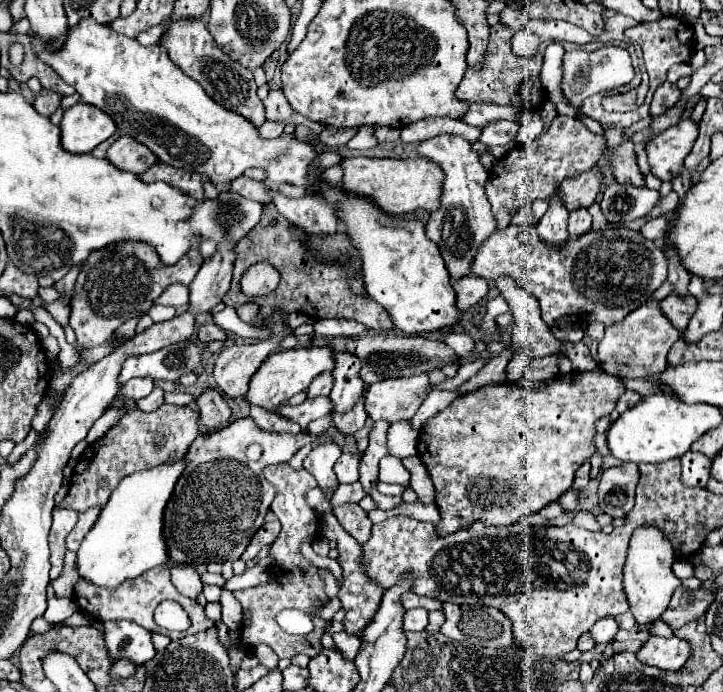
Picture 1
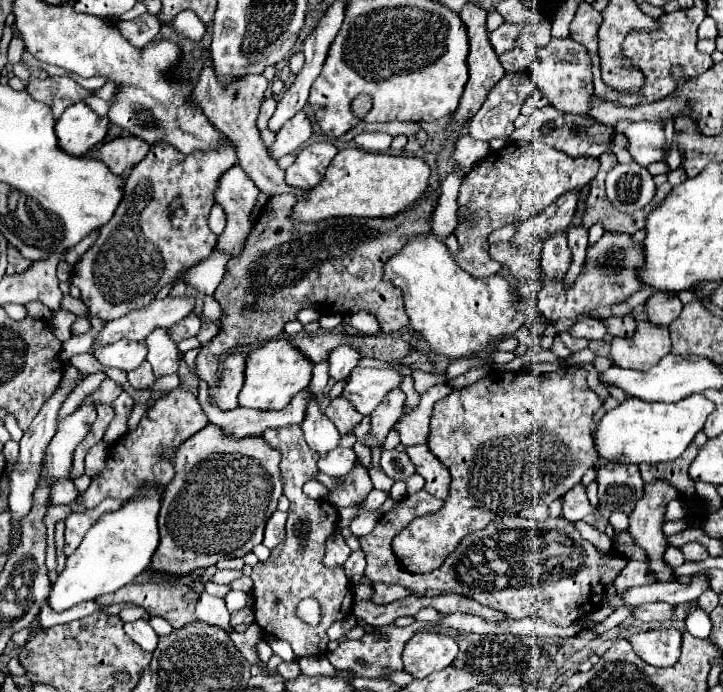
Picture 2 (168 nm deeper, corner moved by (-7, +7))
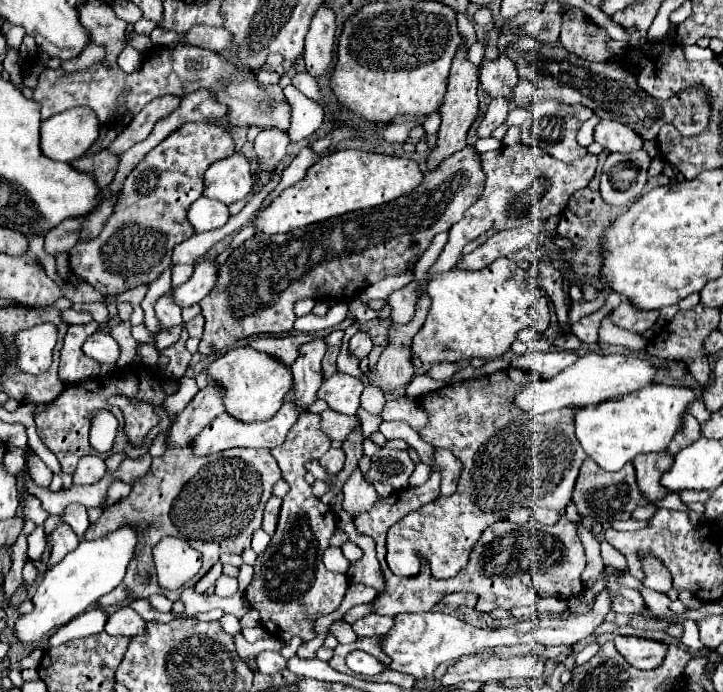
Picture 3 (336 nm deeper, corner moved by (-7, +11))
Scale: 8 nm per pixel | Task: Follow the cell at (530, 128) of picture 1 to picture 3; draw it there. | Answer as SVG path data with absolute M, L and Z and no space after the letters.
M512 108L508 118L506 118L506 124L508 126L522 126L526 116L528 116L528 110L524 110L524 108Z

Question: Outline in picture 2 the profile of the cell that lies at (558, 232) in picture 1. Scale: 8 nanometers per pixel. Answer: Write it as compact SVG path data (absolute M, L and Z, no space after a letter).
M554 232L544 240L540 262L542 262L546 276L552 280L566 274L566 270L570 268L570 262L572 262L572 252L568 248L564 232Z

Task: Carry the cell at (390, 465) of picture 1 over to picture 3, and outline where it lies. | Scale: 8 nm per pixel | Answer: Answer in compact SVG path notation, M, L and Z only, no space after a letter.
M380 448L370 460L372 460L370 468L364 476L364 480L368 484L384 482L384 484L390 484L396 490L408 486L408 476L414 470L414 462L410 460L408 452Z

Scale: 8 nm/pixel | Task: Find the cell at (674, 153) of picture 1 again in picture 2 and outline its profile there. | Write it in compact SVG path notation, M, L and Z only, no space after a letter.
M636 122L624 132L630 142L630 154L640 166L650 166L666 158L666 132L660 122Z

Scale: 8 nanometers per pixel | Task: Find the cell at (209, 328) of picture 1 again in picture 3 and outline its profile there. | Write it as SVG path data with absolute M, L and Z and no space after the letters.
M196 316L194 320L190 320L188 324L186 324L186 330L188 330L188 334L192 336L192 338L202 338L202 332L204 332L204 316Z

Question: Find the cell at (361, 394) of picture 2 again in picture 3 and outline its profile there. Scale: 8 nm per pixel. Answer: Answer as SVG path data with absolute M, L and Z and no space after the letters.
M336 372L322 382L320 390L316 392L316 398L326 400L330 410L354 416L360 406L362 390L364 390L364 384L358 378L352 378L344 372Z

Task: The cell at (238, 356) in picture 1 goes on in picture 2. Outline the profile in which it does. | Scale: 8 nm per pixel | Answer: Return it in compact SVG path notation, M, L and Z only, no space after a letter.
M230 352L222 364L220 382L210 388L210 396L220 410L232 410L238 406L238 394L244 386L246 352Z

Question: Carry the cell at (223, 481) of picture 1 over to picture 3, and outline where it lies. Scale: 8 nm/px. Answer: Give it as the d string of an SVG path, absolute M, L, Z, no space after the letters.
M192 446L168 448L164 456L154 458L146 476L132 484L128 498L108 506L98 522L90 524L84 532L84 540L104 538L122 526L134 526L138 530L138 544L134 558L128 564L124 580L116 590L98 600L100 608L110 608L126 598L148 598L152 594L164 594L176 602L178 592L164 592L156 580L156 568L152 560L152 548L162 536L178 536L202 554L202 568L196 574L196 582L218 562L222 552L242 554L250 546L252 532L262 526L262 510L272 496L272 486L280 480L280 468L268 448L230 448L216 456L192 456Z

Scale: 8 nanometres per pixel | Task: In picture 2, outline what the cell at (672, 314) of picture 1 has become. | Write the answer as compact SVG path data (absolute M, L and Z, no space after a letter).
M656 292L648 302L646 302L646 312L648 320L654 320L652 324L670 324L676 320L682 312L682 302L676 294L668 292Z

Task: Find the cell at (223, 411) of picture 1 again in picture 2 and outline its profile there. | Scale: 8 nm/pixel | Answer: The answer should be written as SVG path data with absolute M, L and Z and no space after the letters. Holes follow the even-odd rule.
M272 196L262 208L254 224L252 236L248 240L248 248L244 248L242 256L232 258L226 266L224 280L220 282L214 294L214 298L220 302L224 310L222 330L212 342L200 348L200 354L196 358L198 374L202 380L208 382L208 386L218 384L216 366L222 352L234 346L248 346L248 344L260 344L272 340L274 336L282 334L282 326L288 320L296 320L296 314L302 308L316 308L320 314L326 312L326 314L342 314L342 316L350 316L356 312L370 312L378 320L380 330L384 334L394 334L400 328L408 326L408 316L404 312L400 292L396 292L392 284L380 282L380 276L382 276L384 262L390 256L394 256L402 248L402 244L406 244L412 238L412 234L430 232L428 222L434 208L432 198L422 200L422 204L412 212L404 212L394 218L328 218L318 222L302 222L290 218L292 208L294 208L294 196ZM242 304L254 304L258 310L252 314L242 314Z

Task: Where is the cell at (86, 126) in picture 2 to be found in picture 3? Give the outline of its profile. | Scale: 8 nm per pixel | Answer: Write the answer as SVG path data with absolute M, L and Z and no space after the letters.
M72 108L72 112L62 112L60 116L52 116L40 124L40 152L46 158L72 162L86 154L86 150L98 138L98 124L88 108Z

